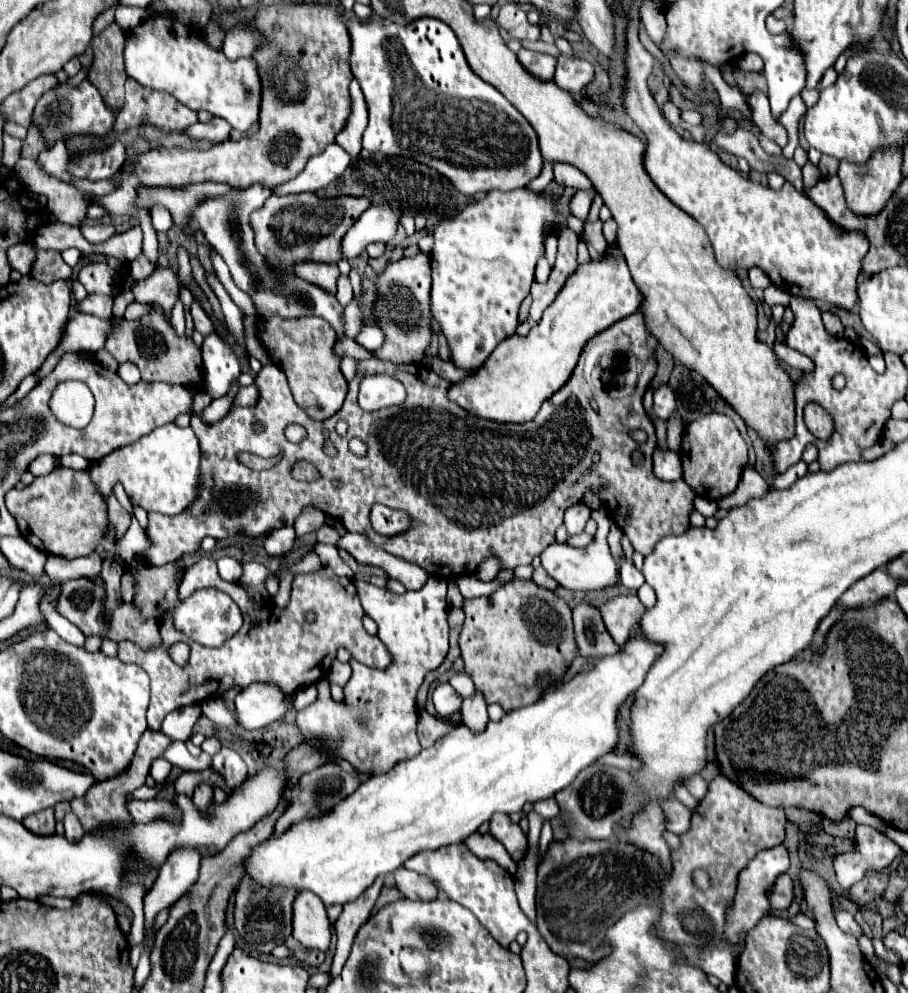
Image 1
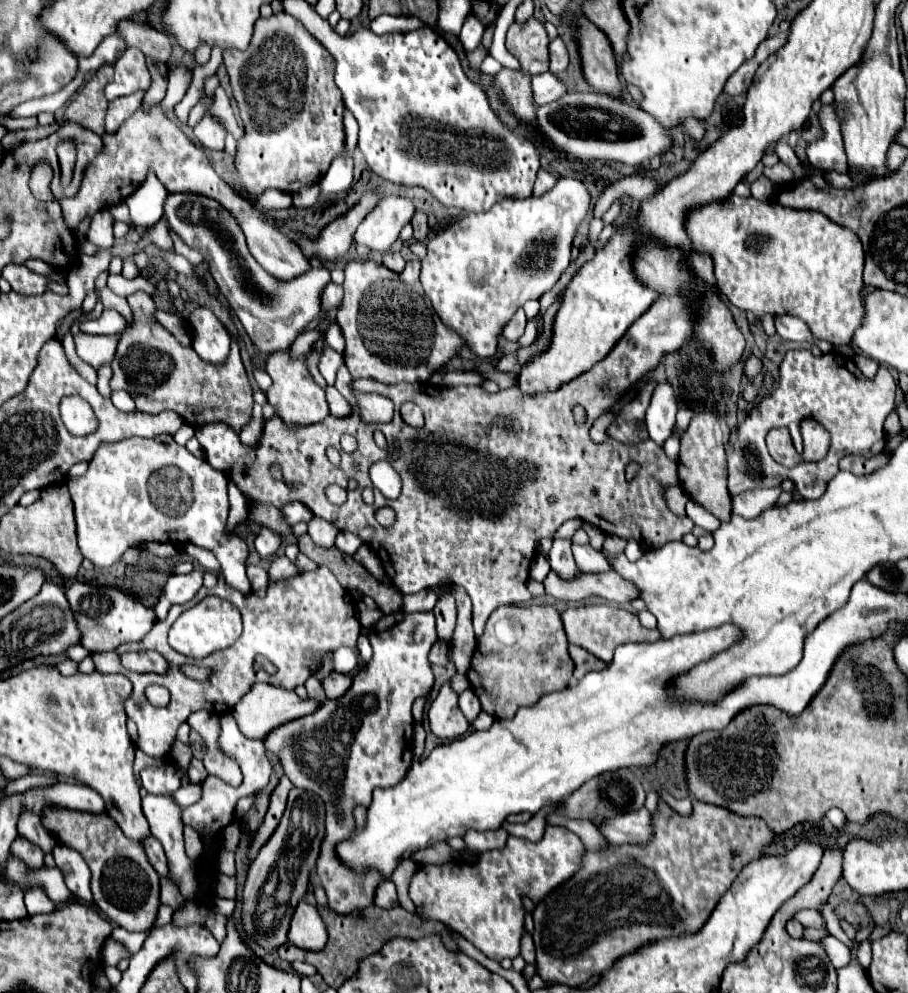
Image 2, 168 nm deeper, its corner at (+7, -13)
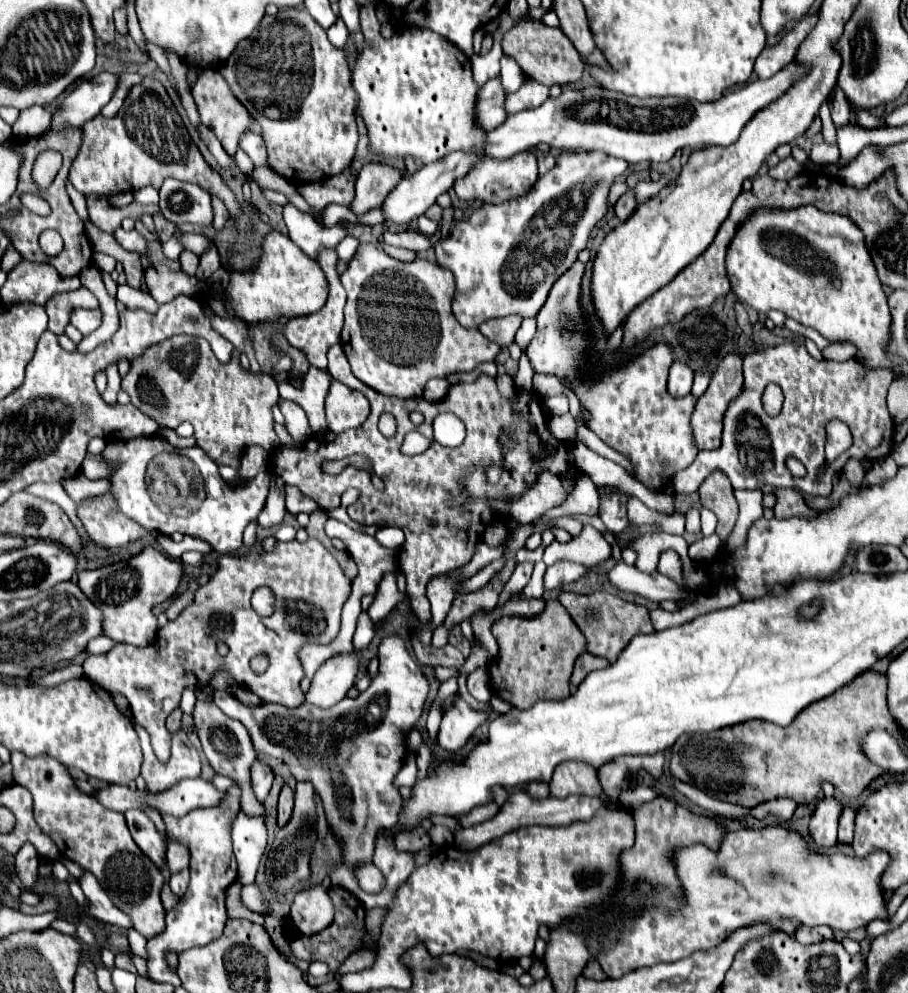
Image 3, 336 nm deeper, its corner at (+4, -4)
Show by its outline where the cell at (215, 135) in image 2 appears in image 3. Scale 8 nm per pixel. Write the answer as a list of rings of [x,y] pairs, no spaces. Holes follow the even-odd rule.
[[[207,69],[199,75],[199,81],[191,89],[191,95],[195,99],[201,123],[207,125],[217,135],[217,139],[221,141],[227,155],[233,157],[239,149],[239,139],[245,133],[249,133],[249,125],[251,125],[251,117],[249,117],[249,111],[245,109],[245,105],[241,105],[241,101],[237,97],[233,97],[227,81],[217,71],[211,71],[211,69]]]

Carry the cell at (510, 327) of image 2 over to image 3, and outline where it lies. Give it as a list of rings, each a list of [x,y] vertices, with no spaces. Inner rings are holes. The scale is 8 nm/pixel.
[[[501,317],[501,319],[487,319],[477,329],[493,343],[499,343],[503,347],[513,343],[515,331],[521,325],[521,317]]]

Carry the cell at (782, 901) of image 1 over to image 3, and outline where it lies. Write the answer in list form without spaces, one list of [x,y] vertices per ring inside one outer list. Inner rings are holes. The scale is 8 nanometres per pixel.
[[[821,925],[821,927],[799,927],[795,939],[797,939],[799,943],[803,943],[803,945],[813,945],[813,943],[817,943],[817,941],[835,939],[835,933],[833,933],[833,929],[823,927],[823,925]]]

